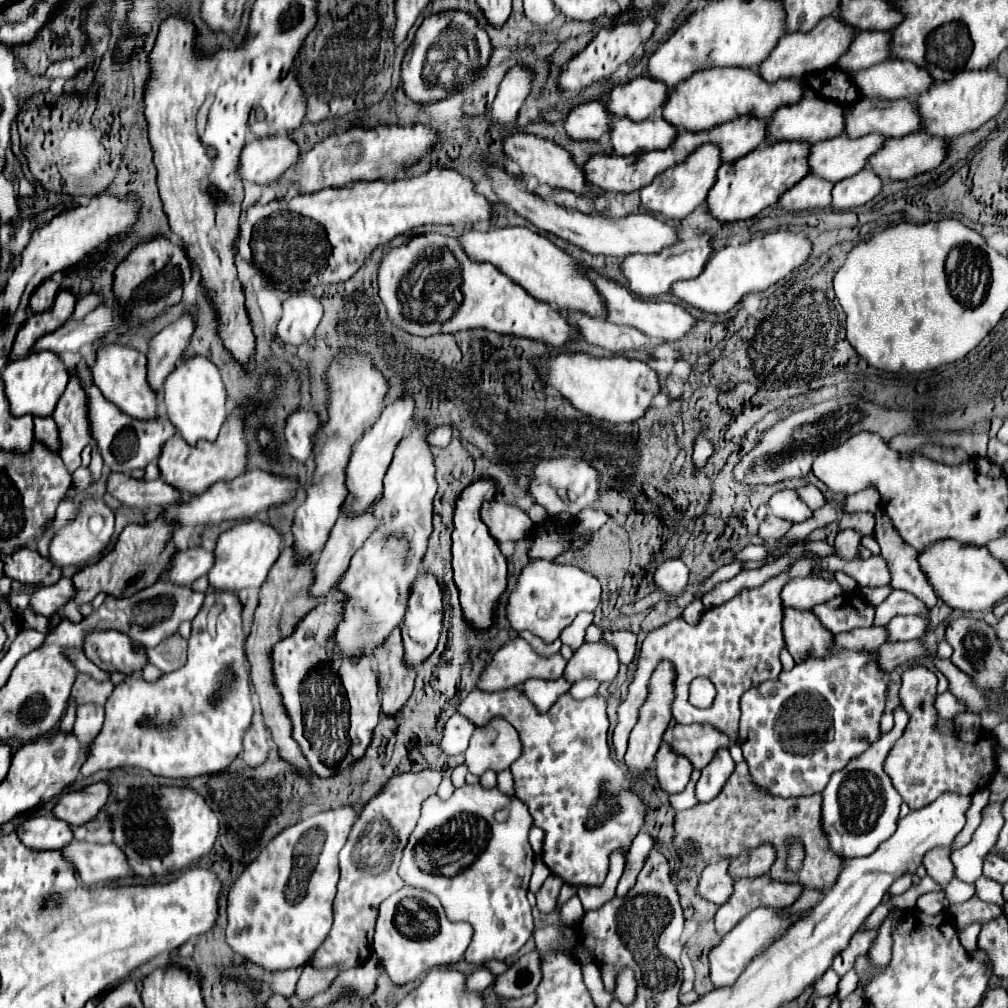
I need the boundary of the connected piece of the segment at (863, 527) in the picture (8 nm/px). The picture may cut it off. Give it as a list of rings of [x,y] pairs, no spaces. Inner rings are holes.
[[[842,514],[840,518],[840,530],[852,528],[860,532],[862,536],[868,536],[874,532],[874,516],[872,514]]]

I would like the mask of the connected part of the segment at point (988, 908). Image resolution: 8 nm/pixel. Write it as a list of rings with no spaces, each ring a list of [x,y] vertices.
[[[972,896],[970,900],[962,902],[960,906],[950,906],[948,914],[952,916],[956,928],[964,928],[970,922],[986,922],[988,918],[998,918],[1002,914],[1002,908],[998,904],[990,904],[980,900],[978,896]]]

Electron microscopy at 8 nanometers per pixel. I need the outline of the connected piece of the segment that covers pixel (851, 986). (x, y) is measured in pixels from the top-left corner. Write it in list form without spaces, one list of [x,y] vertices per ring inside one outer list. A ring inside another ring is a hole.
[[[850,970],[846,976],[842,976],[840,984],[838,984],[838,996],[844,1000],[848,994],[852,994],[854,990],[858,988],[858,978],[856,978],[856,972]]]

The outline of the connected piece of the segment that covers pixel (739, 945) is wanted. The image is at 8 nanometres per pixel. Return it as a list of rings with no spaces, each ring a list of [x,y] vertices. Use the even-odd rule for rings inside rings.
[[[754,910],[748,916],[744,916],[734,928],[732,932],[728,932],[718,946],[714,946],[710,950],[710,980],[714,986],[730,986],[730,982],[736,982],[736,978],[740,976],[740,970],[744,970],[744,966],[748,966],[748,962],[760,954],[760,950],[764,950],[764,946],[770,946],[772,940],[776,940],[780,934],[784,934],[784,930],[788,930],[788,926],[796,920],[788,918],[784,914],[780,914],[780,910]]]

